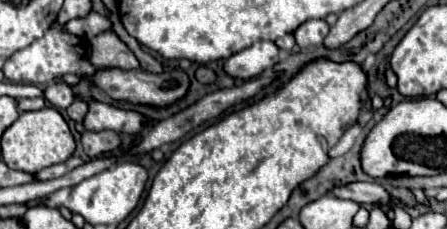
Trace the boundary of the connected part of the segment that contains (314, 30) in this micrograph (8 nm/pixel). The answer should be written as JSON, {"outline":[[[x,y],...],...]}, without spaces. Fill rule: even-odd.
{"outline":[[[307,20],[293,34],[295,34],[297,44],[305,48],[305,46],[323,44],[327,32],[329,32],[329,24],[325,20]]]}

